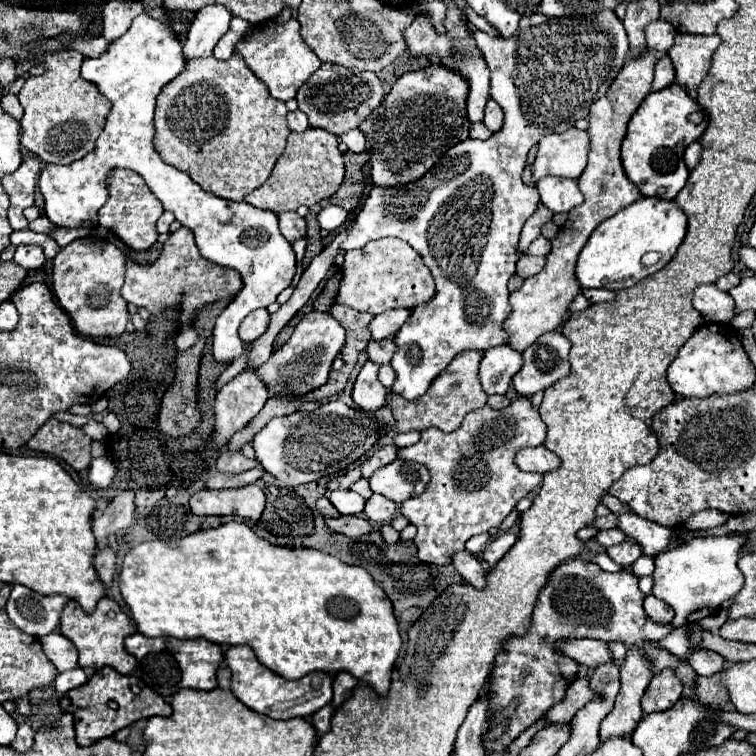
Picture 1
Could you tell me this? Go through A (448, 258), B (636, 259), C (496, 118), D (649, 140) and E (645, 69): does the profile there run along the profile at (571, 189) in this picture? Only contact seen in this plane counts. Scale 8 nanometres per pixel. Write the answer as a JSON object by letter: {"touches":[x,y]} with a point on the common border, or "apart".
{"A":{"touches":[555,175]},"B":"apart","C":"apart","D":"apart","E":{"touches":[582,196]}}

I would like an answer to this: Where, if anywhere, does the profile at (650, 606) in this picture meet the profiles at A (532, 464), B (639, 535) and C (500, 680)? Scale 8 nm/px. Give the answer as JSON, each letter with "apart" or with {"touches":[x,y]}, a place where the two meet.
{"A":"apart","B":"apart","C":{"touches":[649,617]}}

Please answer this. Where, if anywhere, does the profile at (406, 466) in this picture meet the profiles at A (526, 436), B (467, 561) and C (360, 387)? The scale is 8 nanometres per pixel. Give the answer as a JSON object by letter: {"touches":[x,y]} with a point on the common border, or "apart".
{"A":{"touches":[425,486]},"B":"apart","C":"apart"}

